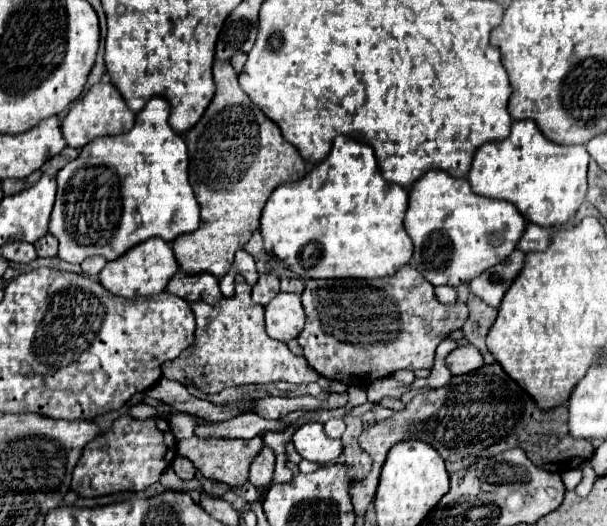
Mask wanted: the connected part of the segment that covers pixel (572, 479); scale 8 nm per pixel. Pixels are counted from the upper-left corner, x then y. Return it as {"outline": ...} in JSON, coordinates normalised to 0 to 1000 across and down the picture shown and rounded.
{"outline":[[[941,892],[941,895],[931,895],[924,907],[928,907],[928,918],[934,930],[947,930],[957,918],[960,899],[957,899],[957,892]]]}

